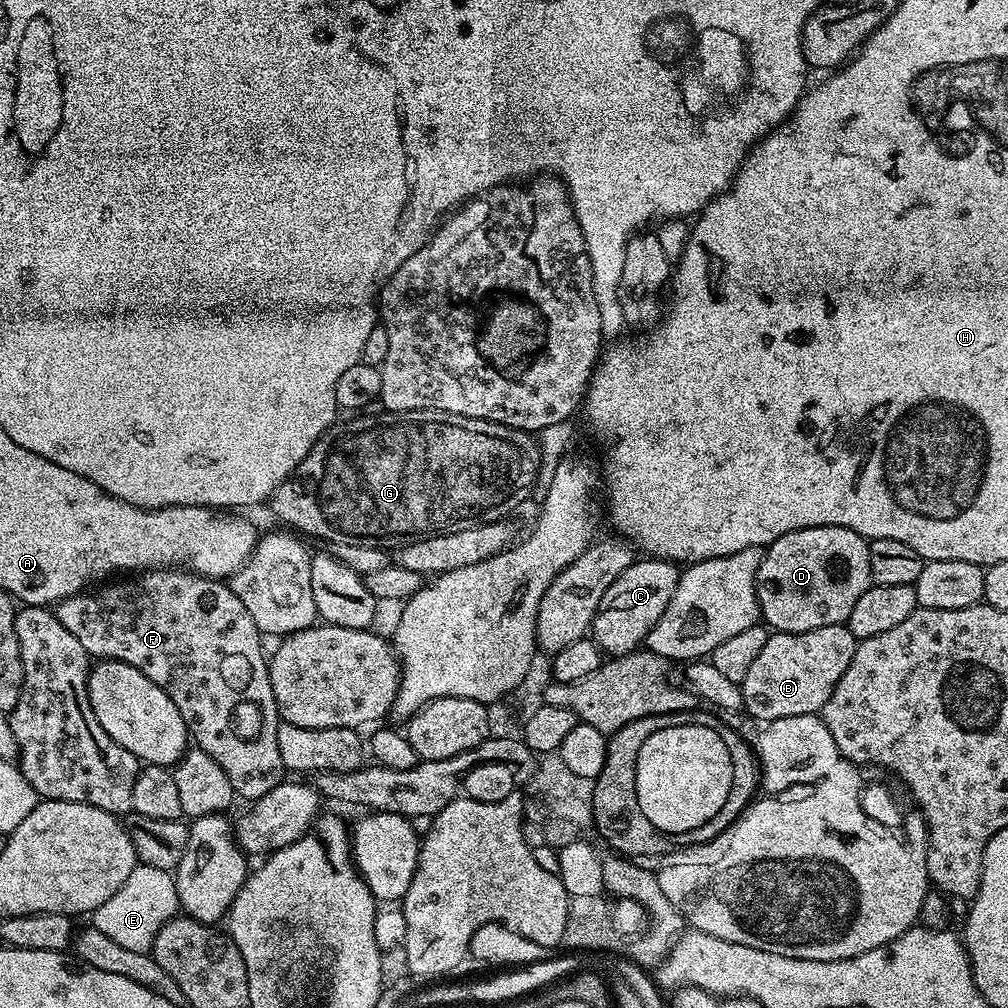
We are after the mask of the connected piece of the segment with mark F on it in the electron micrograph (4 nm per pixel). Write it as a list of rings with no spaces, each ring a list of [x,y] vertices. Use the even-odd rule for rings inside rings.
[[[182,568],[144,570],[139,574],[117,579],[115,582],[105,583],[96,590],[96,593],[92,593],[92,590],[85,590],[76,596],[67,596],[65,600],[61,600],[59,604],[55,605],[54,611],[58,622],[62,622],[62,626],[66,626],[66,630],[70,630],[70,634],[74,634],[74,638],[78,638],[78,642],[82,642],[89,657],[96,660],[126,662],[130,666],[134,666],[134,670],[142,670],[142,674],[146,678],[150,678],[150,682],[154,682],[154,686],[161,688],[170,698],[170,702],[174,702],[174,706],[178,706],[178,714],[182,714],[182,722],[186,722],[189,737],[194,741],[195,747],[210,754],[210,758],[214,758],[214,762],[218,762],[218,766],[222,766],[222,770],[226,770],[226,778],[230,778],[232,791],[239,799],[241,796],[244,802],[251,802],[262,798],[262,794],[270,794],[270,790],[274,790],[274,786],[278,786],[282,782],[283,776],[280,775],[285,775],[286,772],[282,754],[278,754],[278,726],[282,721],[280,711],[277,710],[274,702],[274,690],[270,686],[269,657],[266,652],[264,656],[264,648],[260,645],[261,630],[254,622],[254,618],[250,618],[250,610],[246,610],[246,606],[242,606],[242,602],[238,602],[238,594],[234,594],[223,579],[199,576],[197,572],[190,572]]]

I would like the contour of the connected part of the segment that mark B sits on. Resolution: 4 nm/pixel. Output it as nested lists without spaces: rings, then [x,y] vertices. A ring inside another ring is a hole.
[[[847,623],[818,626],[818,630],[805,632],[773,631],[769,635],[766,646],[762,646],[758,658],[754,658],[746,678],[739,685],[740,693],[744,696],[743,711],[749,712],[754,719],[760,720],[759,722],[819,713],[834,694],[834,686],[838,686],[838,678],[846,674],[846,666],[850,666],[850,658],[854,658],[857,643],[858,637],[849,630]]]

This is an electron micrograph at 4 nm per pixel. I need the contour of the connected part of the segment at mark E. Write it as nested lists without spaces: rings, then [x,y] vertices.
[[[137,863],[136,868],[130,870],[126,882],[122,882],[122,886],[118,886],[118,890],[114,890],[114,894],[91,913],[90,924],[102,930],[102,934],[114,938],[114,942],[126,946],[126,950],[148,952],[158,930],[162,930],[164,923],[180,911],[175,875],[166,870],[158,870],[158,866]]]

